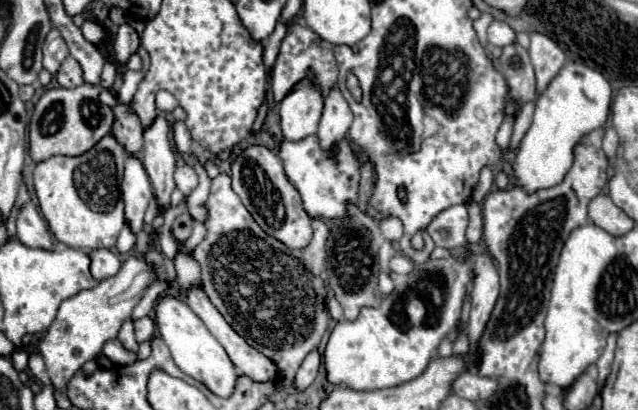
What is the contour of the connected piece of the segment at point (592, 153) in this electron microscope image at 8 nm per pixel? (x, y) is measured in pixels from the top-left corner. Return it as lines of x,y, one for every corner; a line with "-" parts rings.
604,129
592,131
574,151
574,165
566,179
550,189
532,195
520,187
492,191
484,201
484,241
500,263
500,297
480,341
482,361
478,375
484,377
518,377
536,357
552,289
552,273
560,249
574,227
588,221
588,203
608,183
608,159
602,151

